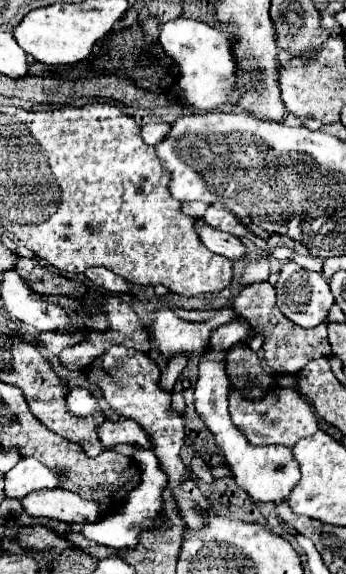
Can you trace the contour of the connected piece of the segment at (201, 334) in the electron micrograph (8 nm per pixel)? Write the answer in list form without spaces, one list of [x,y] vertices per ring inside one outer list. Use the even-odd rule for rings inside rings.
[[[161,307],[155,313],[149,313],[145,325],[153,335],[153,339],[157,341],[161,355],[167,361],[179,355],[185,355],[189,359],[199,359],[205,353],[205,345],[211,337],[211,331],[231,321],[233,317],[235,313],[231,309],[225,309],[225,311],[217,311],[207,321],[193,323],[193,321],[179,319],[173,315],[173,311]]]

